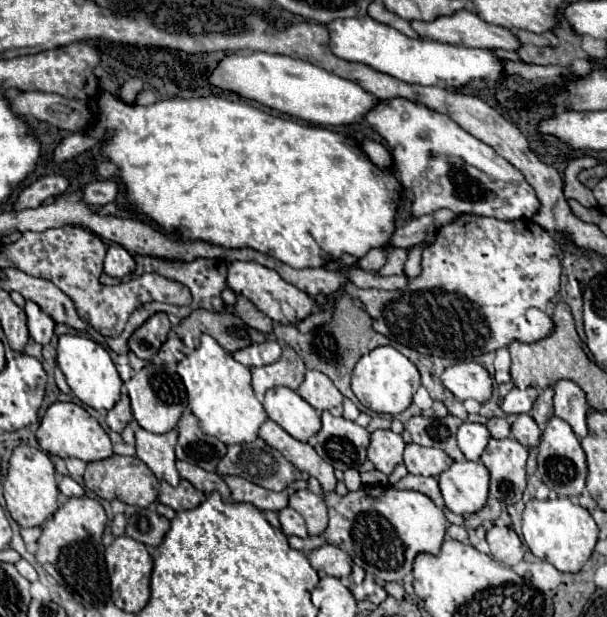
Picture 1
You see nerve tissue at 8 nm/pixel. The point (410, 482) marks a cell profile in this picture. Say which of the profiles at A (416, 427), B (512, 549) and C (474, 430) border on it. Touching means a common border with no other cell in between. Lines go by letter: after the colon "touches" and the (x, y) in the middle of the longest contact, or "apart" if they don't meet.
A: apart
B: apart
C: apart

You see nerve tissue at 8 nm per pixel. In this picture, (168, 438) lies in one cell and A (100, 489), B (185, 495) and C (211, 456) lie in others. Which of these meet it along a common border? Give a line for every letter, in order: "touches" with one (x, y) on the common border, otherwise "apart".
A: touches (147, 466)
B: touches (169, 483)
C: touches (175, 444)

